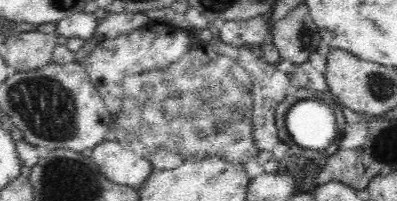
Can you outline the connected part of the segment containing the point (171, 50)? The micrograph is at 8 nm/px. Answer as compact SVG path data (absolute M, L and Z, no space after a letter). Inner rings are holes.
M149 22L138 29L128 31L128 33L124 35L103 39L97 44L96 49L82 59L81 64L84 66L92 84L94 84L96 89L100 92L108 111L111 113L112 117L115 117L115 115L120 111L121 101L124 97L124 92L119 89L119 85L121 79L125 75L139 74L142 72L166 68L167 65L178 61L185 53L190 53L190 51L195 49L204 48L206 43L204 41L201 42L198 36L190 30L181 29L178 26L172 26L165 23Z

